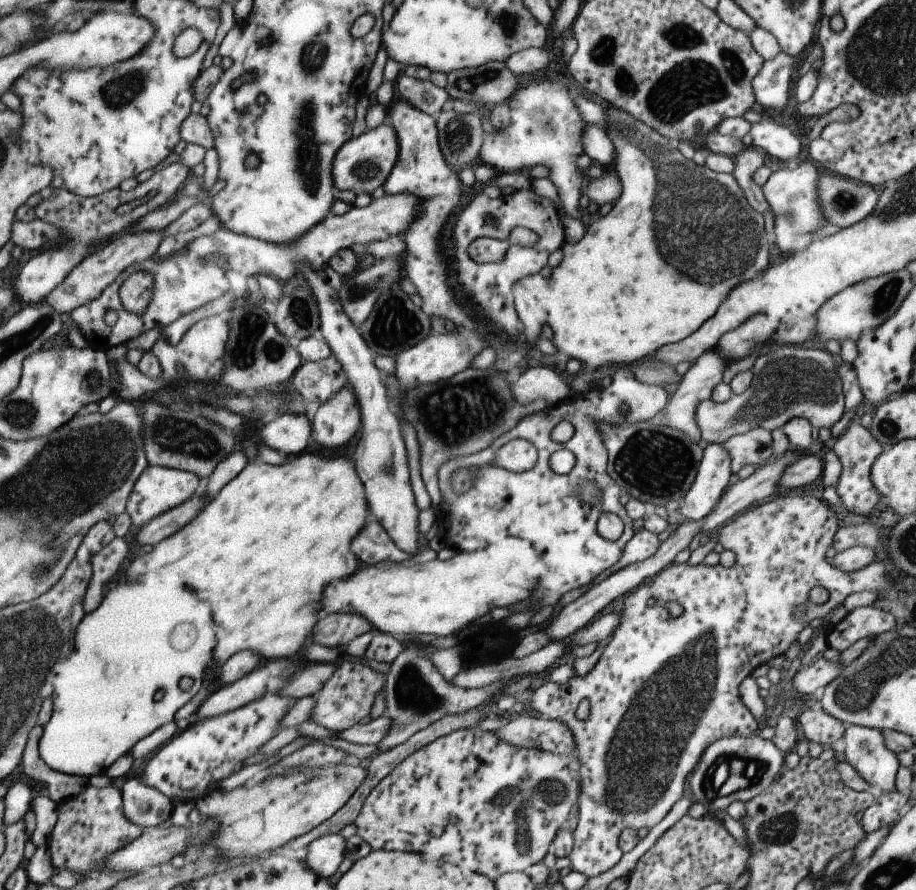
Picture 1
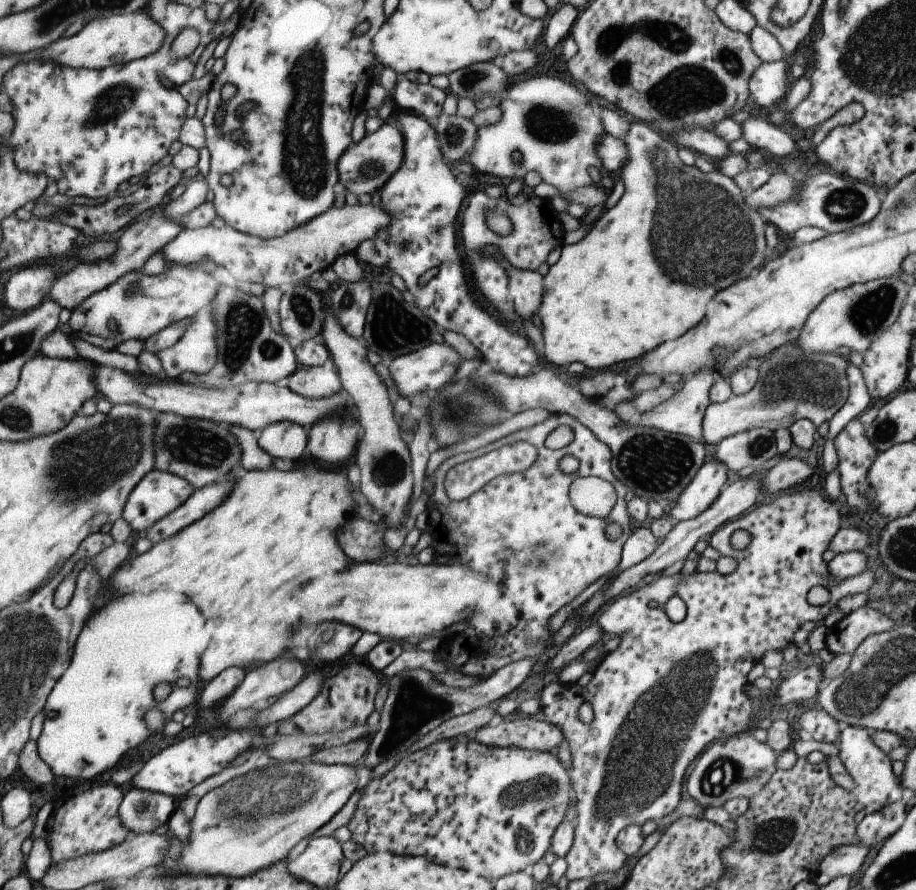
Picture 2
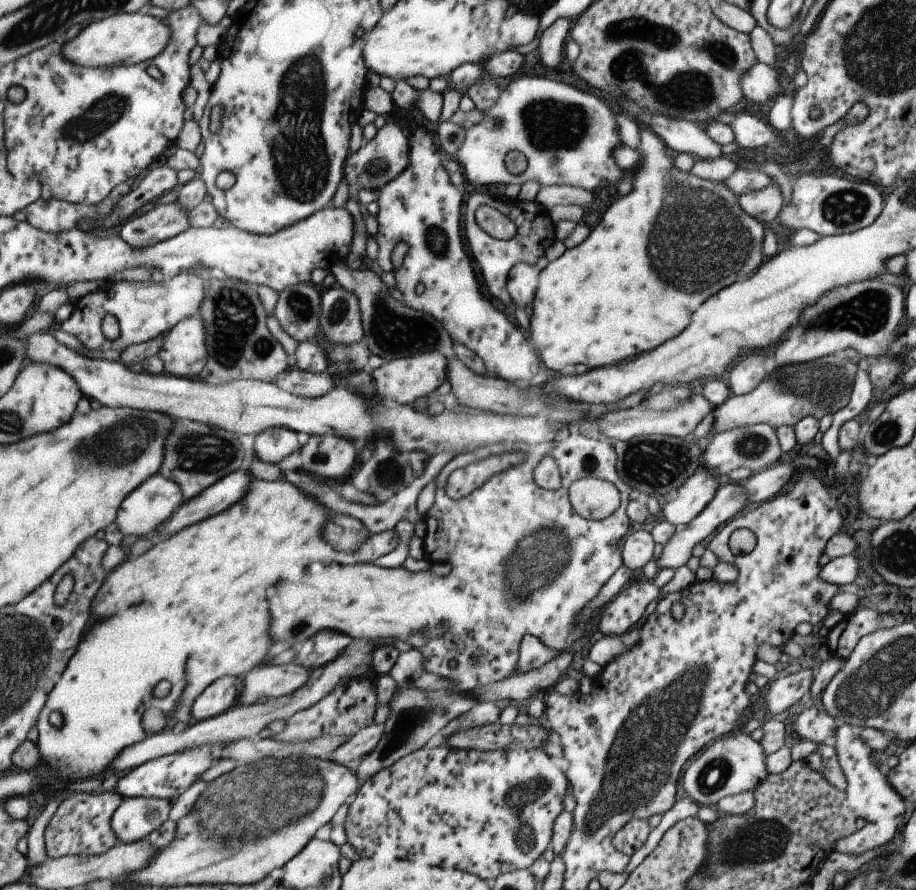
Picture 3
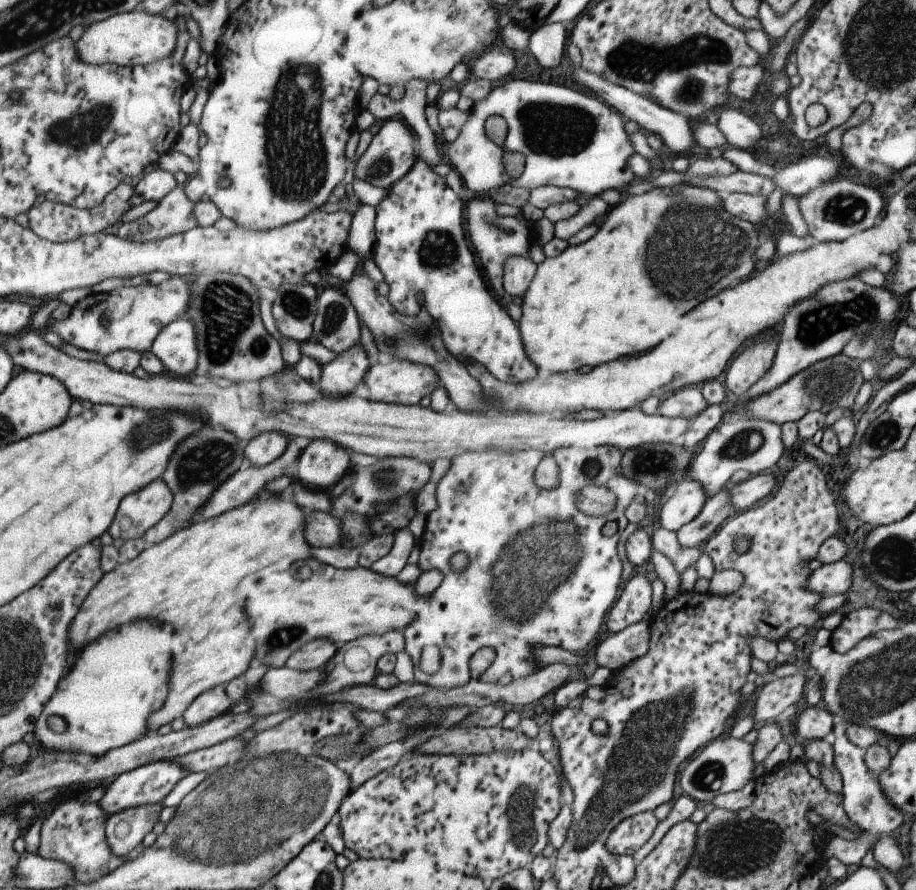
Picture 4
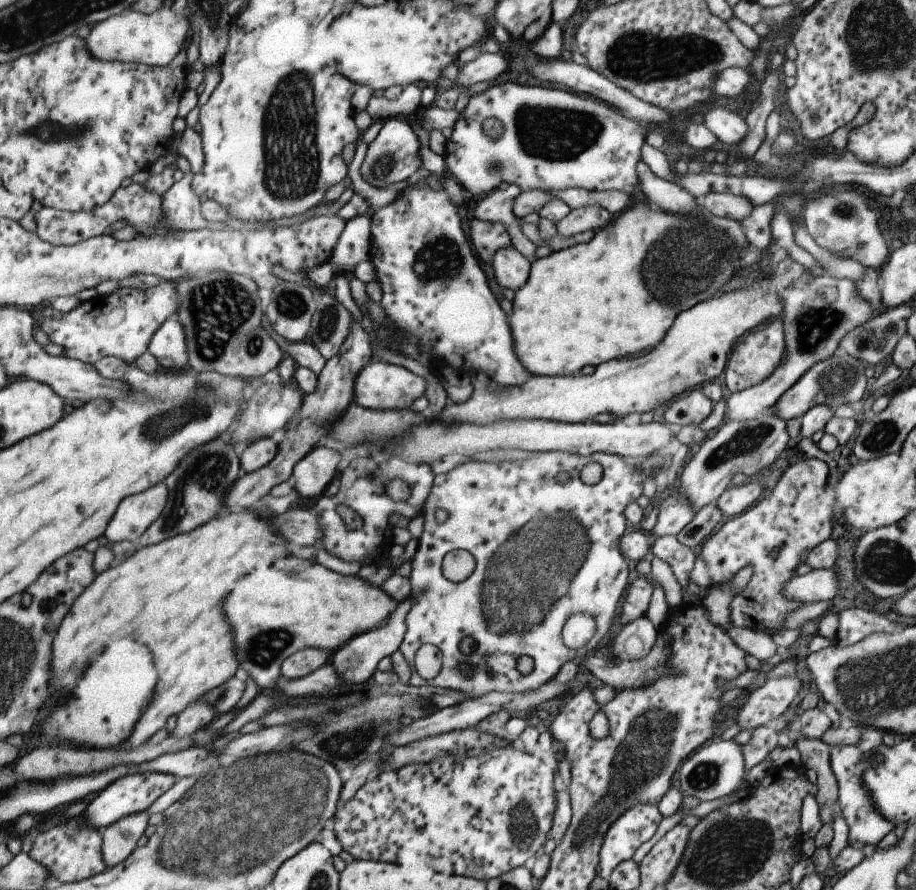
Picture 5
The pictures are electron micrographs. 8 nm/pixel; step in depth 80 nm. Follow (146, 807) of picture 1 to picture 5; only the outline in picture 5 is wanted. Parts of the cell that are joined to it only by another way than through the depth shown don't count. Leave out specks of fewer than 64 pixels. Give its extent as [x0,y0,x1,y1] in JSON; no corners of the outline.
[102,811,151,868]

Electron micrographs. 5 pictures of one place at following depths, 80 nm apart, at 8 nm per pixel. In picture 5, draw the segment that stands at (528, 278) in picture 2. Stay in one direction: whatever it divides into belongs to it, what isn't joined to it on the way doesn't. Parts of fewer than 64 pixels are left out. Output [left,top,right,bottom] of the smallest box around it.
[491,247,530,291]

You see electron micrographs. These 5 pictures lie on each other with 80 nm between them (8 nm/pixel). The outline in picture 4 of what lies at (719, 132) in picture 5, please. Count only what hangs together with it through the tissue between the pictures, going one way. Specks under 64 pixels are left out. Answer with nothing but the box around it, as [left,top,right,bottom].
[716,108,762,151]

